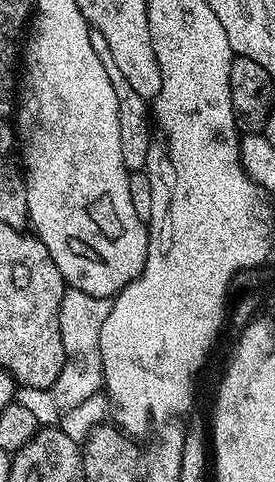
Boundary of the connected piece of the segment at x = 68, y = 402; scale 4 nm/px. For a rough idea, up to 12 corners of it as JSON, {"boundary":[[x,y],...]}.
{"boundary":[[66,286],[65,364],[51,389],[61,411],[103,387],[99,329],[113,299]]}

